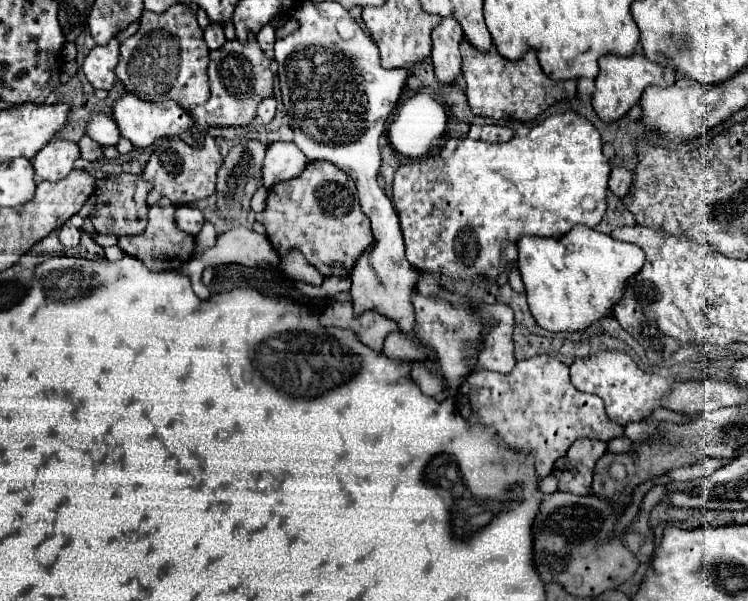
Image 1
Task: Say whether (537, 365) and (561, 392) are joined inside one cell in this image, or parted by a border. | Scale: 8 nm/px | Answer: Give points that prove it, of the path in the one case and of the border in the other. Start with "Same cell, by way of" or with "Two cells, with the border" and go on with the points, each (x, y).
Same cell, by way of (542, 382)

